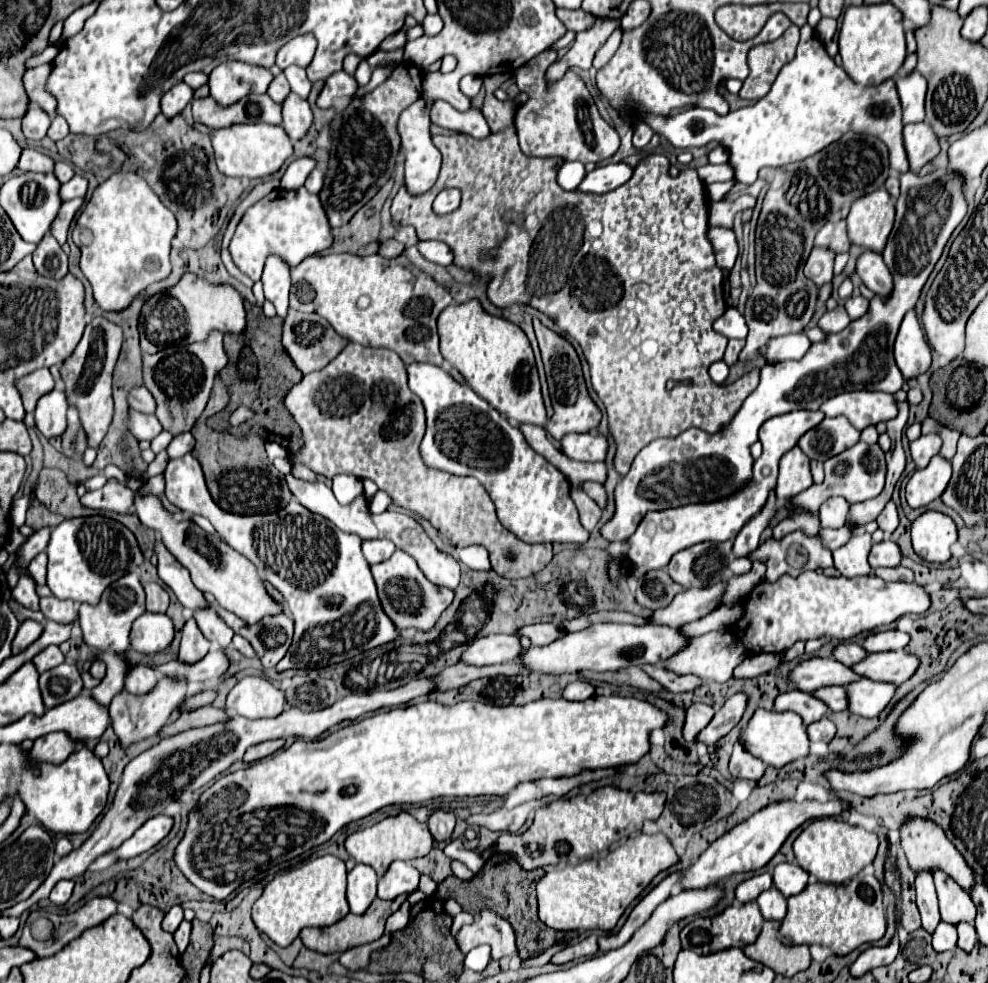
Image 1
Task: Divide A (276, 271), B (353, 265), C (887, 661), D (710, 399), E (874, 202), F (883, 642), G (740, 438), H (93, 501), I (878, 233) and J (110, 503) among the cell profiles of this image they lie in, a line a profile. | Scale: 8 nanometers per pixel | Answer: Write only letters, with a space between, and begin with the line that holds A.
A
B
C
D
E I
F
G
H J

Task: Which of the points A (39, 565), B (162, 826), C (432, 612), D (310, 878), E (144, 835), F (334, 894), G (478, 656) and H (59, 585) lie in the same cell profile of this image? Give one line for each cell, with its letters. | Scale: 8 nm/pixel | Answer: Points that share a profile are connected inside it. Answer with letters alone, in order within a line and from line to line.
A
B E
C
D F
G
H

